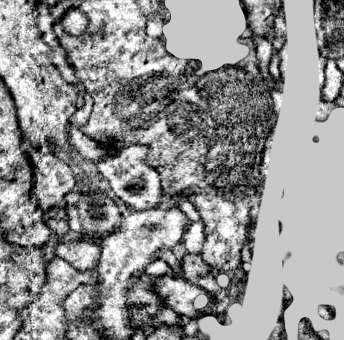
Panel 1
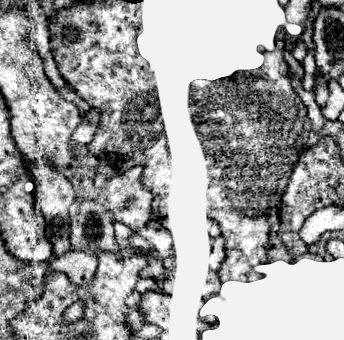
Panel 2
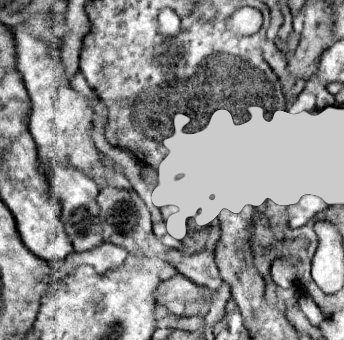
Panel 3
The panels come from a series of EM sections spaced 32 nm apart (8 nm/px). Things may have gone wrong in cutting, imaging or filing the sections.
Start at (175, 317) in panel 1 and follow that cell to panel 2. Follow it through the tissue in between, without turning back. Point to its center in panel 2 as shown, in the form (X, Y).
(150, 331)

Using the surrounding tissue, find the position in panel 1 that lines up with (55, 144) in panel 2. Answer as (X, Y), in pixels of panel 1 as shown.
(58, 133)

